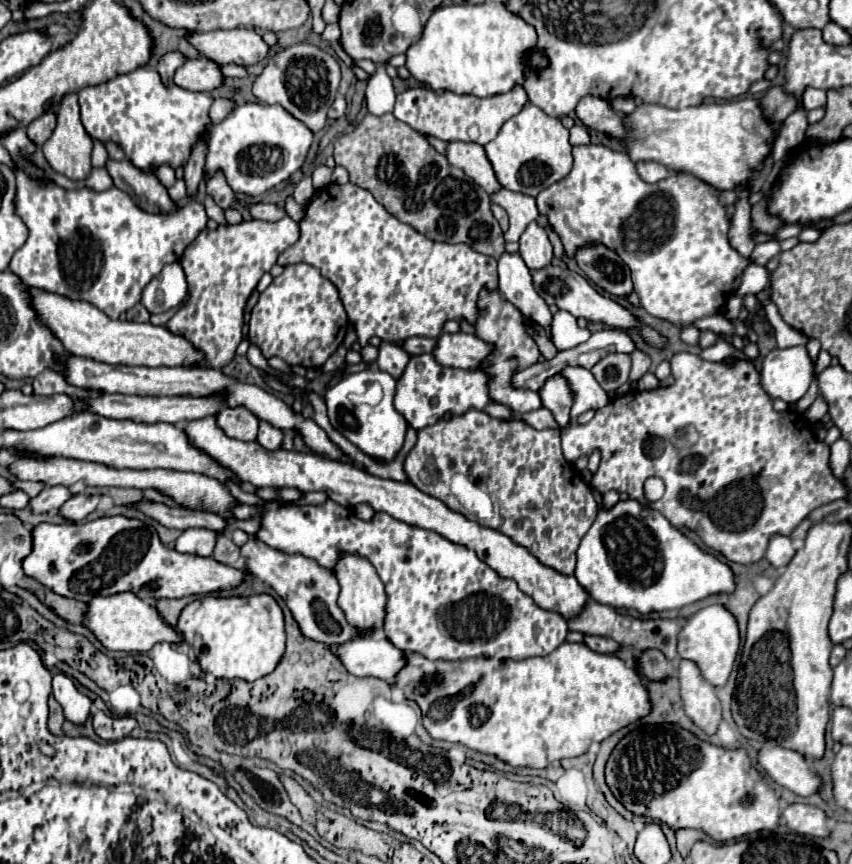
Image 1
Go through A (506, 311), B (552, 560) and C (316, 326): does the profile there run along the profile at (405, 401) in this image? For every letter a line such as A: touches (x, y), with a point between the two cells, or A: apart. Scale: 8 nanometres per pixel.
A: touches (487, 384)
B: touches (465, 412)
C: apart

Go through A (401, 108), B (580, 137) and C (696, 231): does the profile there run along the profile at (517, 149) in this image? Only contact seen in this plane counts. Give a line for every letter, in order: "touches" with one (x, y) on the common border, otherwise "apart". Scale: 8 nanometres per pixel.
A: touches (506, 121)
B: touches (569, 140)
C: touches (562, 177)

